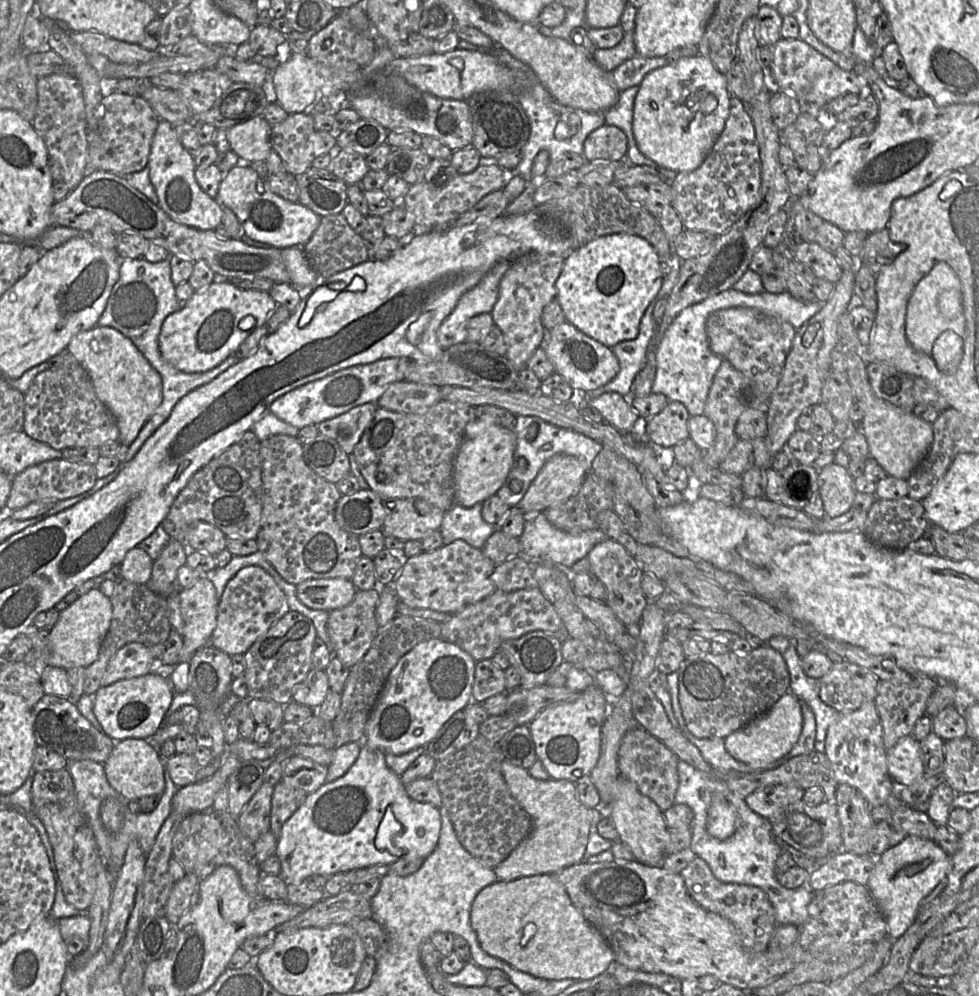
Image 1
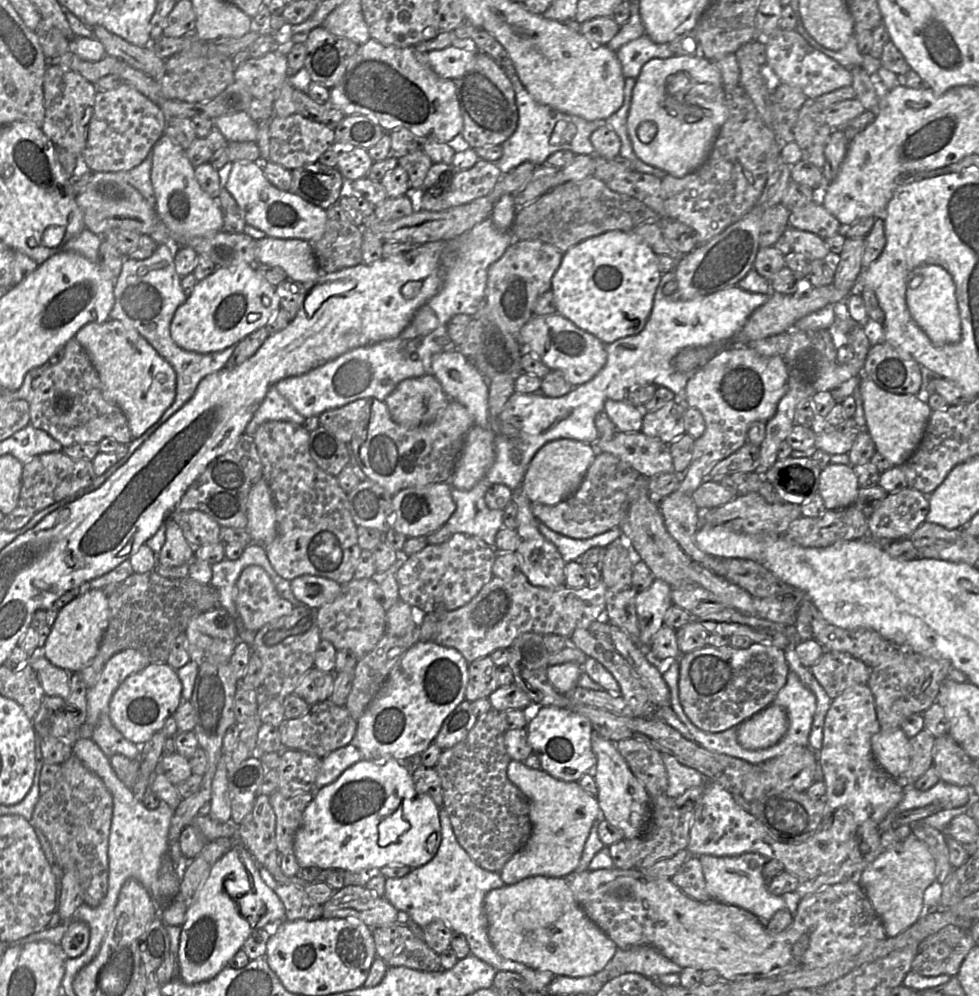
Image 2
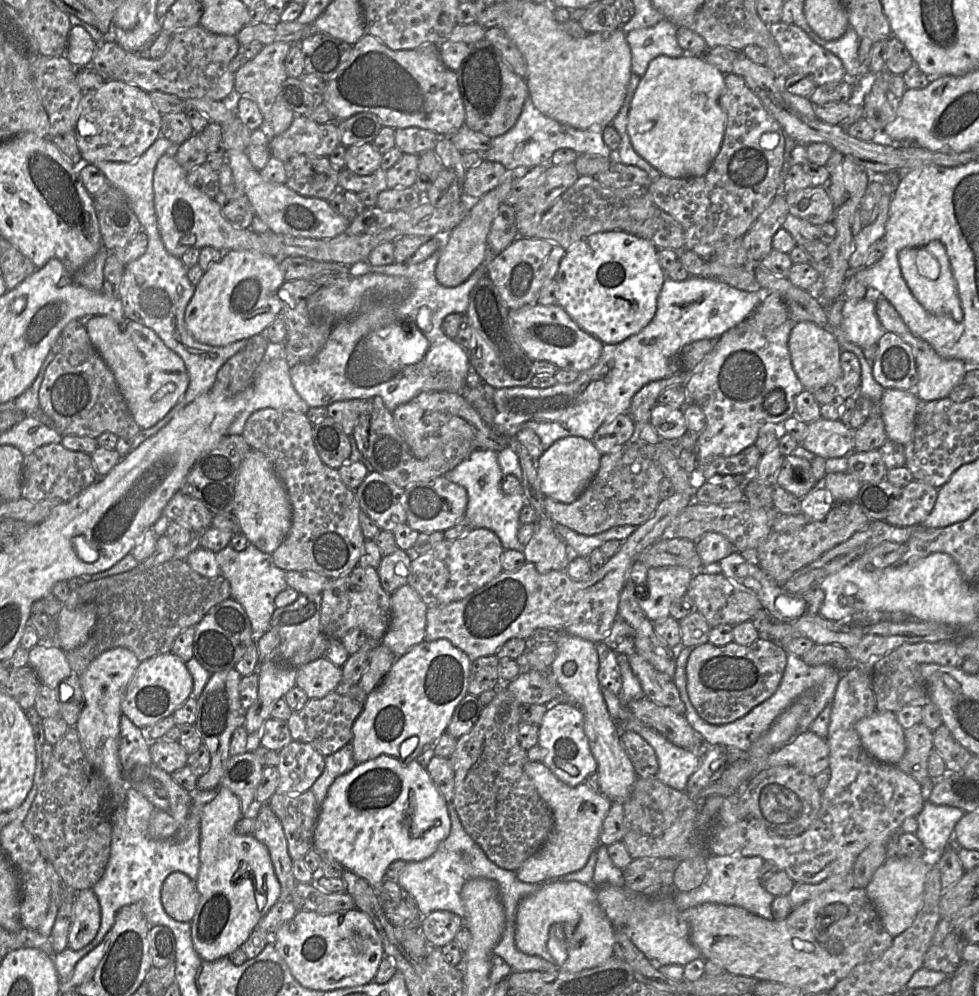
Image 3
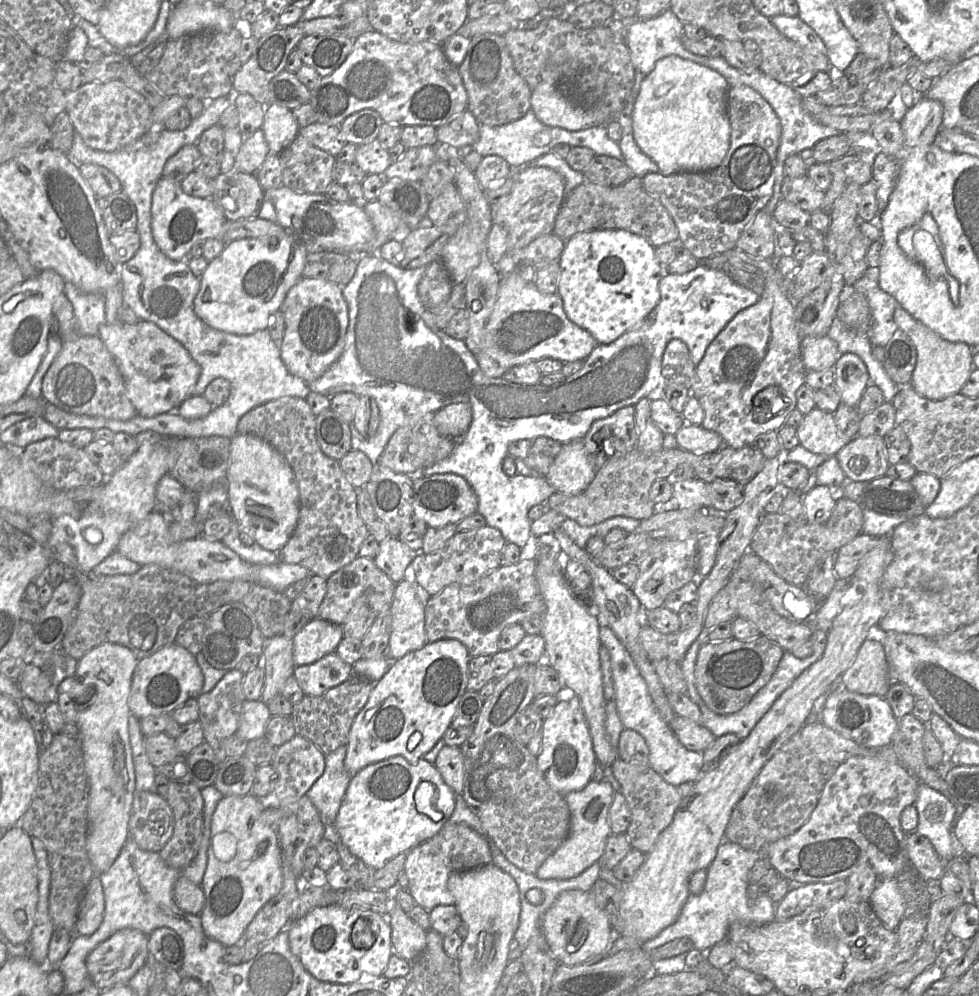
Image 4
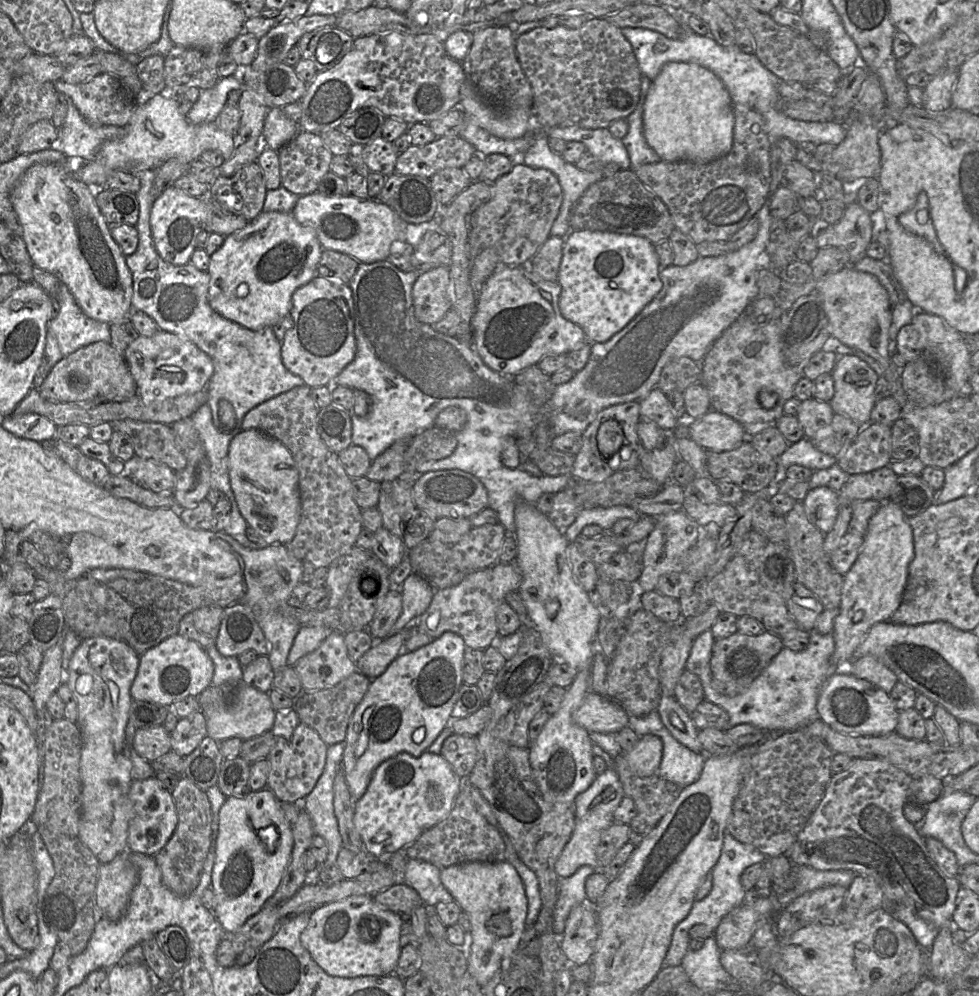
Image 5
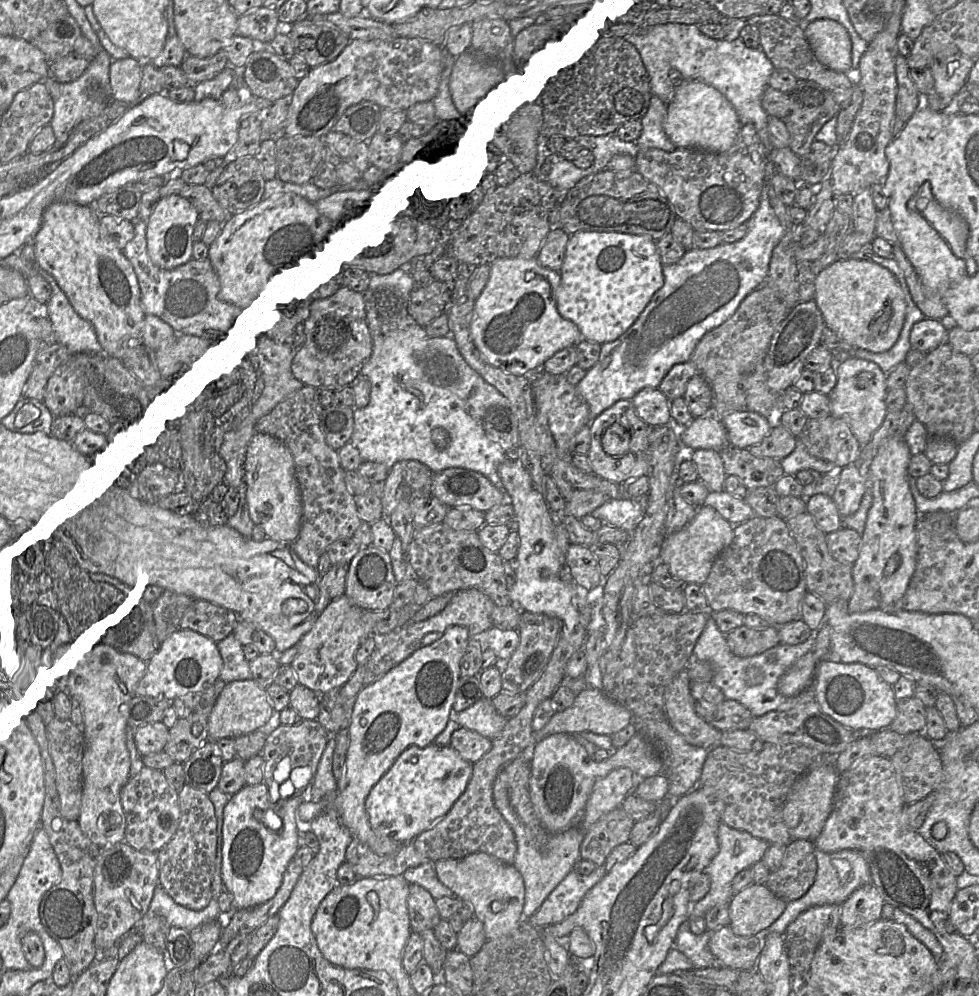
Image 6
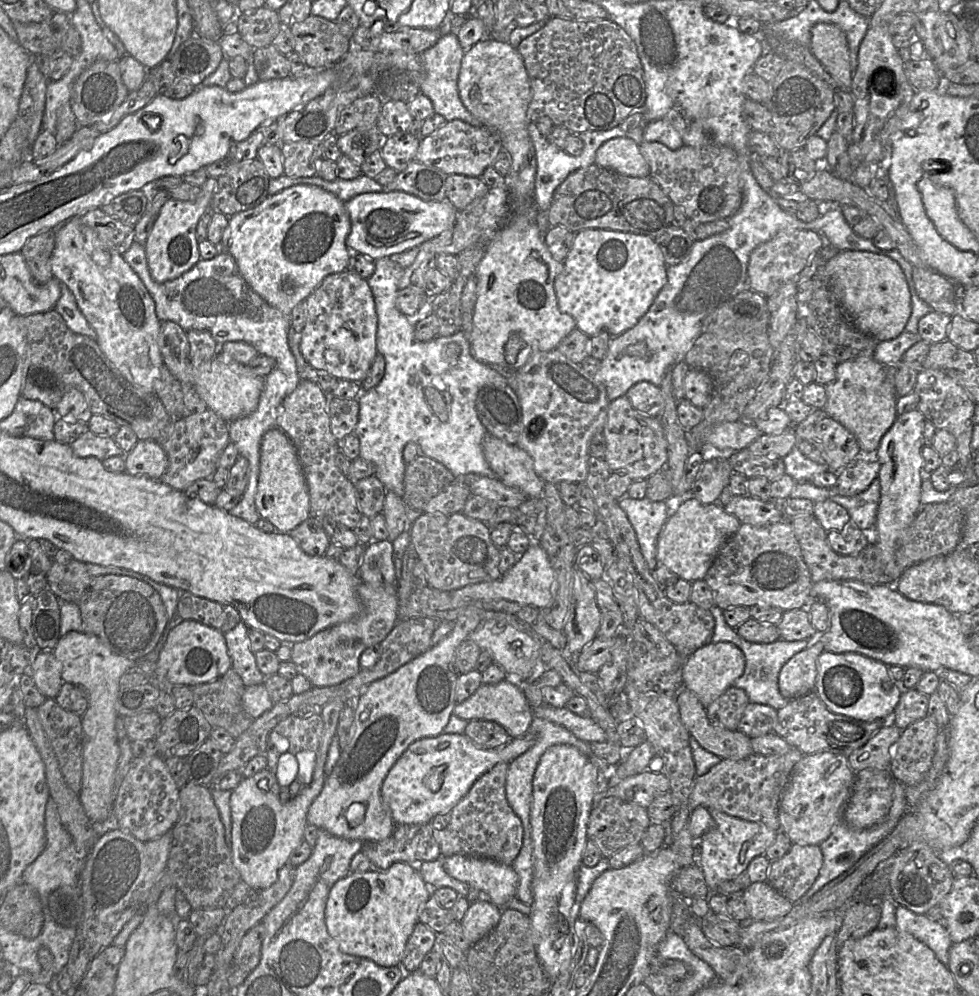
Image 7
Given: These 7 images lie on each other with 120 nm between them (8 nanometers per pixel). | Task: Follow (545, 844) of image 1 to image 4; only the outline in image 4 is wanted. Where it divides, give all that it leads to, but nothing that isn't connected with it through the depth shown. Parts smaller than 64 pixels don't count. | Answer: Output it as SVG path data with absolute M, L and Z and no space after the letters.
M590 780L585 787L564 795L570 809L570 829L564 842L538 868L535 875L540 879L568 879L581 874L602 856L611 833L608 811L615 794L607 780Z

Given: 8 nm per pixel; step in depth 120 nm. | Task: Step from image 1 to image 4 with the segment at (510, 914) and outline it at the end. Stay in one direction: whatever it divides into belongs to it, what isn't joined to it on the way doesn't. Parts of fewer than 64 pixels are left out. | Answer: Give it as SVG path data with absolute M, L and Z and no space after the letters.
M578 889L560 893L546 910L541 923L550 950L558 962L573 966L603 954L614 939L614 932L606 913L597 904L593 894Z

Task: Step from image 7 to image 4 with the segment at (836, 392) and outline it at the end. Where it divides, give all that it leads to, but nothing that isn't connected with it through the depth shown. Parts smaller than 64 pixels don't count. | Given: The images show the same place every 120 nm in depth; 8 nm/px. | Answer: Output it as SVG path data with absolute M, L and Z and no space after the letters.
M840 354L834 366L834 385L843 404L850 407L857 406L869 385L867 367L858 355Z

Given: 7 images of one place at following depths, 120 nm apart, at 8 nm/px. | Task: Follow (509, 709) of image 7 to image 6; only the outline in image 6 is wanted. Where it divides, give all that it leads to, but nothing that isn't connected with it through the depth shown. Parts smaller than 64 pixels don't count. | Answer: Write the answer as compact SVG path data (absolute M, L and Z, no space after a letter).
M486 697L460 713L453 708L451 720L457 722L460 728L474 730L491 740L499 736L508 721L497 712L492 699Z

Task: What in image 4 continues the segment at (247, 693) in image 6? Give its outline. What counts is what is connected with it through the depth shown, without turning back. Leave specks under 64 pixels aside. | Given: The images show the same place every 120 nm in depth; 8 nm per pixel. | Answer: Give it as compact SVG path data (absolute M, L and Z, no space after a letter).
M245 699L236 735L247 741L264 736L267 721L270 719L268 704L259 700Z

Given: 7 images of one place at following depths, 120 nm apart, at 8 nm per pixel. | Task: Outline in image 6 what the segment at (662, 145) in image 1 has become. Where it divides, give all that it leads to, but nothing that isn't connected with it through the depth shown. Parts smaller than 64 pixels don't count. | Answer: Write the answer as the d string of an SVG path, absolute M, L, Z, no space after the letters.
M698 80L682 81L667 103L664 131L676 148L713 153L727 151L735 142L741 123L726 97L713 86Z

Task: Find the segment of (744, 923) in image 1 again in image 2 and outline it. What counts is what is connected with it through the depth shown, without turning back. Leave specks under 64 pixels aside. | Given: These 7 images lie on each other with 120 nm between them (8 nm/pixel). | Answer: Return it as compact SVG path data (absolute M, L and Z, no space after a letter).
M691 855L671 878L687 896L698 901L709 901L701 862L697 856Z

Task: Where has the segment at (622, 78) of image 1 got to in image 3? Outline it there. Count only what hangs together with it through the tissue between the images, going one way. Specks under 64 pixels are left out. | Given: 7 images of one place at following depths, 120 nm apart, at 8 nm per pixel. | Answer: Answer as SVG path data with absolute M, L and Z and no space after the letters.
M662 18L652 27L628 32L625 36L631 52L632 73L643 76L650 61L660 55L672 58L689 55L680 47L676 29L677 26Z

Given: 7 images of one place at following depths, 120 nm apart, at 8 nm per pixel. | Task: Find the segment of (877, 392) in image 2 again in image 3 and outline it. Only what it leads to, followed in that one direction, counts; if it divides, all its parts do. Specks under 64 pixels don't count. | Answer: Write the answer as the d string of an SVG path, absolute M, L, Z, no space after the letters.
M885 389L879 405L879 414L889 440L904 446L911 441L919 402L914 392Z

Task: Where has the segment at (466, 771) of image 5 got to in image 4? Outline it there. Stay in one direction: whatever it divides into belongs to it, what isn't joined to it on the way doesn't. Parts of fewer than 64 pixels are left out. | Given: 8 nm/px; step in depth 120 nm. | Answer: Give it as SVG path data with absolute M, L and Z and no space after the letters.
M444 745L434 763L445 783L455 794L462 794L464 758L460 747Z

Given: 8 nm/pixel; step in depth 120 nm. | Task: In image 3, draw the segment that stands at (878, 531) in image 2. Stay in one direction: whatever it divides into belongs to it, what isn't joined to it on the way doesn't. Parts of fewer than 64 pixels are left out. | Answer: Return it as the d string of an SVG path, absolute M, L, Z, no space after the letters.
M913 479L902 488L901 497L884 521L895 527L921 525L932 511L937 494L935 487Z

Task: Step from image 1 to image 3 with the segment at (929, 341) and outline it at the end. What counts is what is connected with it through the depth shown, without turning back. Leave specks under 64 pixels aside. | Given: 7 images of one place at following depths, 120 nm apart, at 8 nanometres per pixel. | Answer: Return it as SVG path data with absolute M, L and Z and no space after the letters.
M934 240L928 243L926 248L940 265L939 277L932 281L919 274L916 265L917 249L915 248L904 248L899 253L899 264L902 276L913 296L924 309L934 315L950 315L956 322L961 322L963 320L963 310L961 308L956 282L945 247L941 242Z

